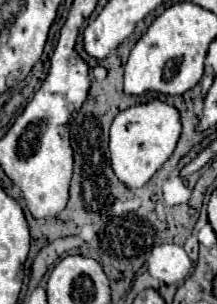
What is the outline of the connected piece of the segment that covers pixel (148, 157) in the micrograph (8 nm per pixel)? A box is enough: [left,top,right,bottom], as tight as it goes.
[110,98,182,188]

